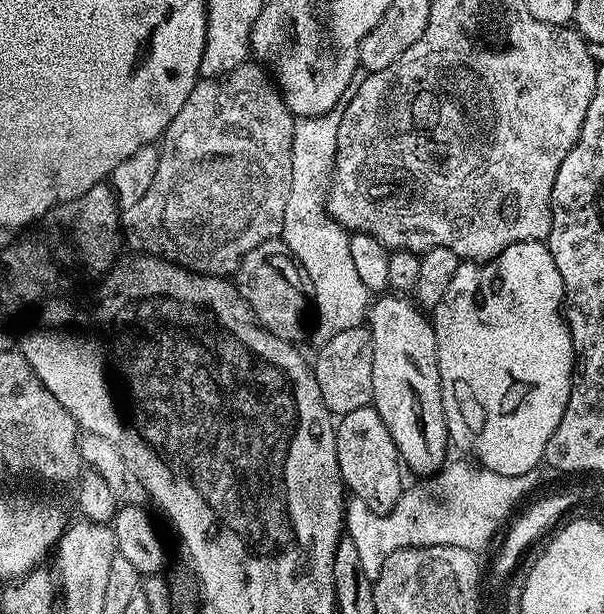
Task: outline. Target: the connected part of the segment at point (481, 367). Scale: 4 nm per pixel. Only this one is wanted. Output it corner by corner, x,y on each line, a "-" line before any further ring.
546,241
542,242
518,242
517,244
509,244
509,248
505,248
496,258
490,262
472,262
470,260
460,261
457,272
453,272
453,280
449,280
449,289
445,292
445,296
441,300
441,304
437,304
433,311
433,325
435,328
435,339
437,340
437,360
439,361
439,371
441,372
441,388
443,389
443,407
445,408
445,416
447,417
447,432
452,443
460,442
463,446
468,446
477,459
478,465
491,469
493,472
500,473
501,476
513,477
534,471
539,465
538,462
544,461
547,445
549,444
549,436
553,436
553,432
557,432
557,424
561,424
561,416
565,416
565,408
569,404
569,396
571,395
571,375
575,365
575,349
571,347
571,334
567,331
567,324
563,308
563,281
561,280
561,272
557,272
557,264
553,264
553,256
549,252

